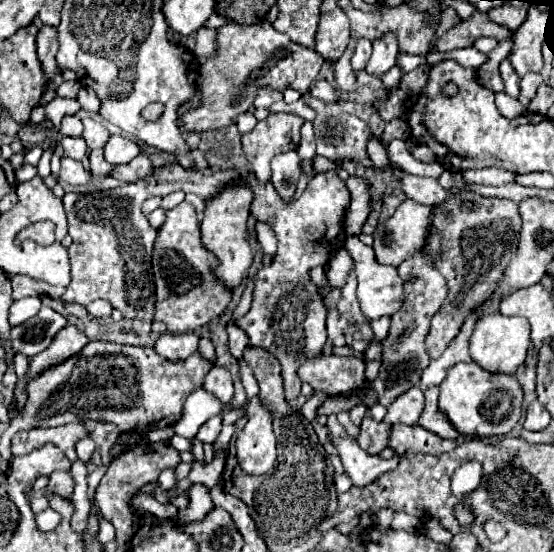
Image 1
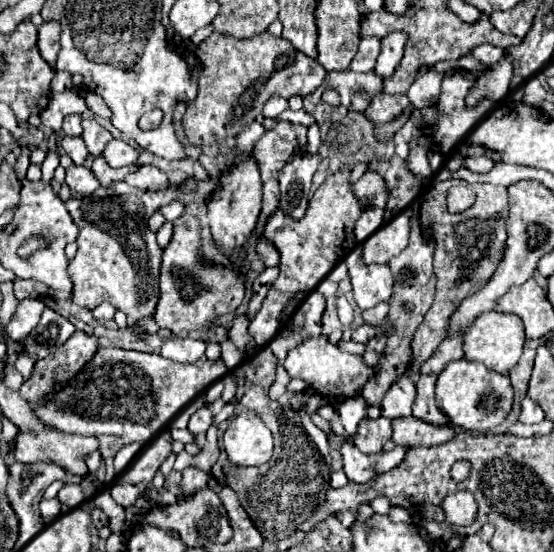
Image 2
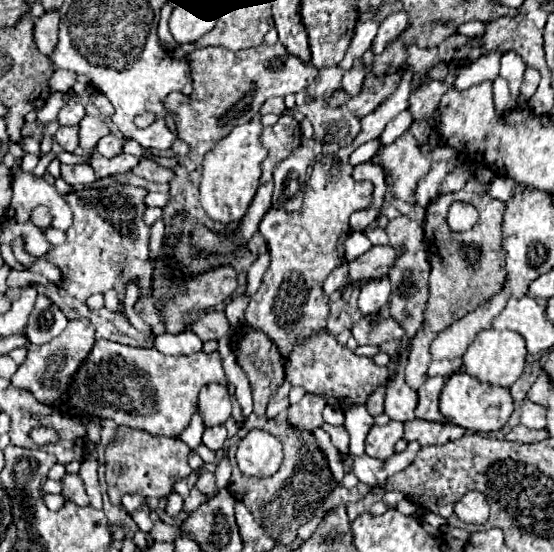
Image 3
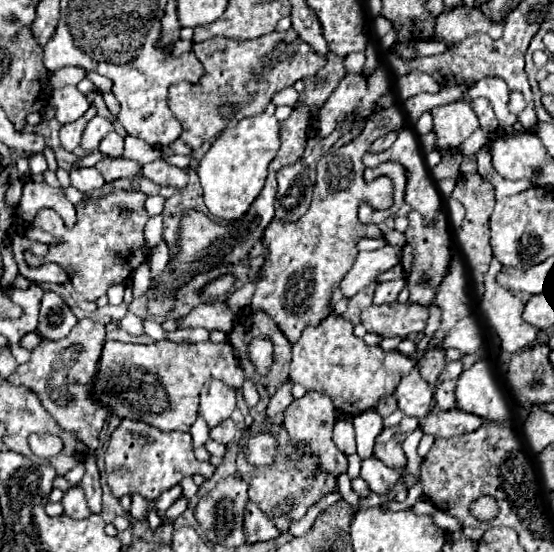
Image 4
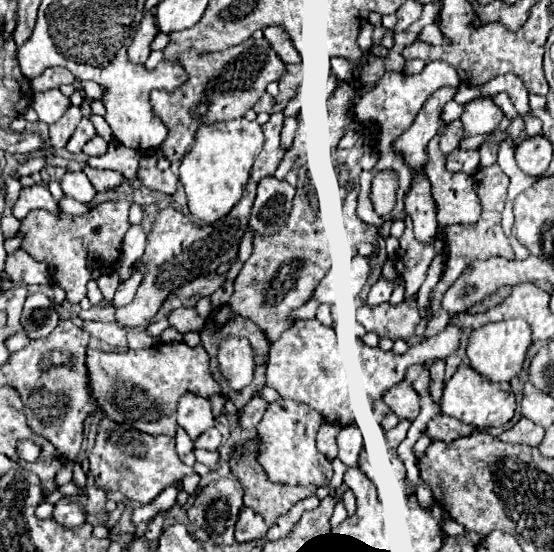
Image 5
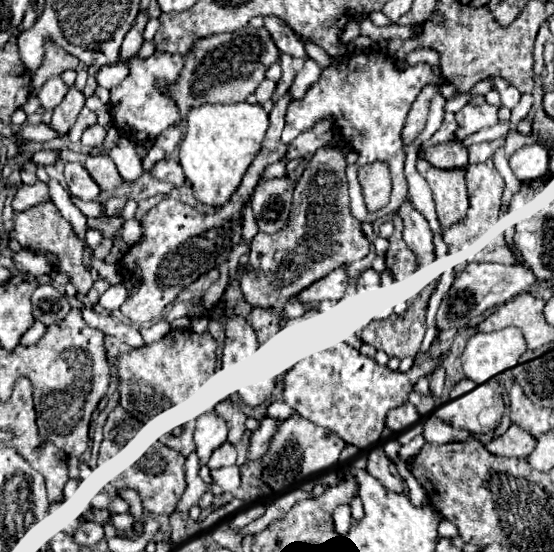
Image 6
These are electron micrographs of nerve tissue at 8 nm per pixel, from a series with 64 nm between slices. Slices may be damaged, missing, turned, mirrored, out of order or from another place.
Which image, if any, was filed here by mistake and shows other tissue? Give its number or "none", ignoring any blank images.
none

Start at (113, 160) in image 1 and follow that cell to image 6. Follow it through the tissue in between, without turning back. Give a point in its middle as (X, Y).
(96, 136)

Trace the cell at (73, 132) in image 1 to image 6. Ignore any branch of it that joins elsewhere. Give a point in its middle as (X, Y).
(53, 92)

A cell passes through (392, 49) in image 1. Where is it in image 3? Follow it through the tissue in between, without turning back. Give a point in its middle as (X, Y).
(392, 28)

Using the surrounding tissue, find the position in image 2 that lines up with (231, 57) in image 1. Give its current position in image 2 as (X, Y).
(235, 61)

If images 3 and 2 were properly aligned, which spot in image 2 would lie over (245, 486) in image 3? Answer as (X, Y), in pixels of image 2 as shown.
(233, 472)

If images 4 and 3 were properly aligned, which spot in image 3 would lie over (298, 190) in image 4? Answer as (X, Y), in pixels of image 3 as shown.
(292, 189)

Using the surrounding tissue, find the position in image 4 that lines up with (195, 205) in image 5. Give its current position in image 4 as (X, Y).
(212, 200)

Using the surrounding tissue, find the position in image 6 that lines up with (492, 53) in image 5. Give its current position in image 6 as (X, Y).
(482, 49)

